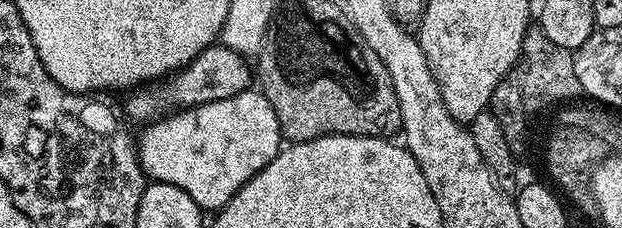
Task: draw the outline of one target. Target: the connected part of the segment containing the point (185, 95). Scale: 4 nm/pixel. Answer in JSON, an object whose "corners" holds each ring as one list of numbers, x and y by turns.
{"corners":[[221,43,212,44,172,76,131,90,126,97,126,113,136,121,149,123,177,109,238,96,241,92,249,90,250,81,252,79,253,82,254,79,253,74,252,77,250,75,247,63,247,58,237,51]]}

